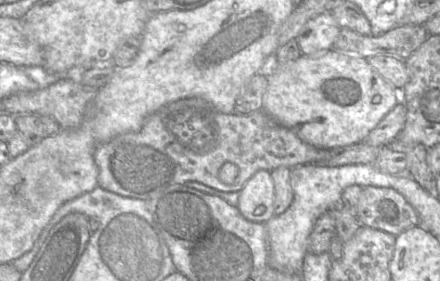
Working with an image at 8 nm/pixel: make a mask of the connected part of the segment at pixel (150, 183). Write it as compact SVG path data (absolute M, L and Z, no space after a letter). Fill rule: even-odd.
M187 98L187 99L181 99L172 102L160 108L158 111L156 111L146 119L142 128L139 131L129 132L129 133L119 135L114 139L112 139L111 141L99 145L94 152L94 160L99 169L99 174L98 174L99 186L101 186L105 190L117 193L125 197L147 200L171 185L175 185L175 184L183 185L187 181L196 181L222 192L240 192L243 186L245 185L245 183L259 170L267 170L271 172L272 170L281 166L291 169L298 165L321 164L327 159L329 159L329 150L330 149L318 149L310 144L303 142L296 136L294 132L278 124L262 110L247 115L239 115L235 113L223 114L215 111L203 99ZM226 162L231 162L235 164L239 169L239 174L235 179L234 183L232 184L224 184L218 179L219 169Z

